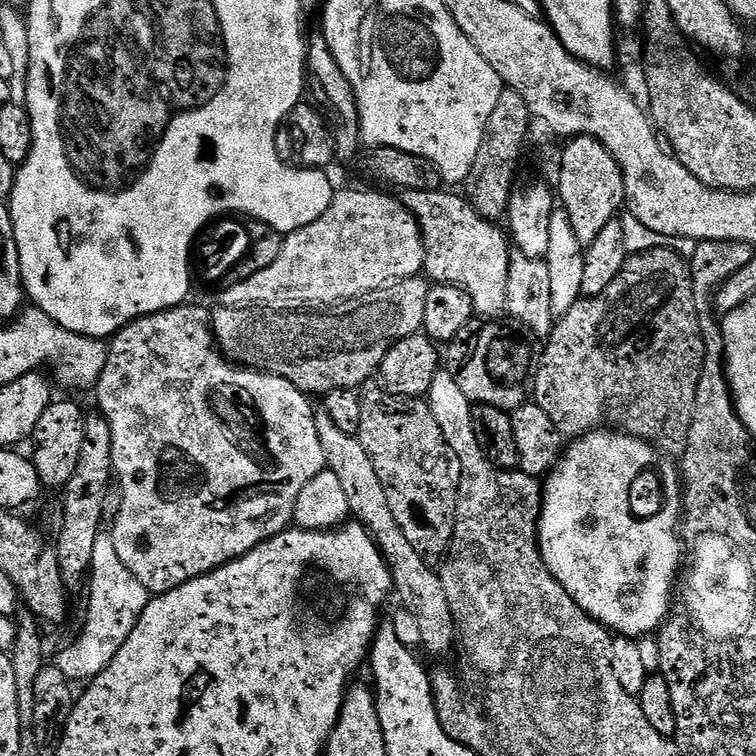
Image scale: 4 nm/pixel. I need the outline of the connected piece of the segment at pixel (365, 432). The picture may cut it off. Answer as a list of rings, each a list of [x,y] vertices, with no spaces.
[[[365,387],[362,392],[362,446],[370,454],[378,478],[382,478],[390,510],[394,510],[394,518],[398,518],[398,526],[402,526],[410,546],[425,558],[443,557],[452,547],[456,529],[461,474],[458,458],[446,442],[427,399],[409,399],[405,408],[384,408],[383,387],[372,387]]]

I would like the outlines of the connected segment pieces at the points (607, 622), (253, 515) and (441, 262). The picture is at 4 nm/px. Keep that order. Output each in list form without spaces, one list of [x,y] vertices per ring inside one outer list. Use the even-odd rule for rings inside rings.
[[[593,430],[575,437],[572,444],[563,449],[562,459],[548,473],[542,484],[542,507],[540,510],[540,553],[550,574],[564,587],[566,594],[578,602],[578,606],[590,618],[621,637],[641,638],[647,632],[655,633],[668,619],[674,604],[674,589],[677,587],[676,571],[680,568],[680,536],[676,527],[680,524],[680,500],[682,504],[682,472],[668,456],[659,456],[657,445],[638,436],[629,436],[623,430]]]
[[[192,302],[178,308],[167,308],[165,312],[155,312],[133,320],[125,328],[120,329],[110,340],[110,351],[106,370],[94,385],[96,400],[100,403],[99,411],[108,419],[108,425],[114,438],[115,479],[124,487],[124,501],[120,504],[120,513],[116,516],[116,525],[110,528],[114,538],[114,550],[118,550],[118,558],[146,586],[149,594],[169,592],[194,578],[204,576],[231,560],[252,552],[259,544],[272,540],[279,532],[287,532],[293,523],[292,515],[306,484],[312,478],[325,471],[328,466],[328,455],[322,448],[322,438],[318,436],[316,412],[307,395],[300,392],[286,378],[278,378],[269,372],[257,372],[250,368],[242,368],[225,358],[219,351],[215,336],[212,334],[212,321],[209,309],[195,308]]]
[[[405,191],[403,193],[404,205],[410,209],[413,218],[419,222],[420,233],[424,235],[424,272],[429,281],[437,284],[453,284],[459,288],[466,289],[474,302],[477,313],[481,317],[499,317],[496,315],[500,311],[503,313],[508,307],[508,271],[512,261],[509,237],[503,227],[497,226],[493,221],[482,218],[482,214],[478,214],[478,210],[474,210],[474,206],[468,203],[463,195],[457,194],[455,196],[452,192],[455,191]]]

